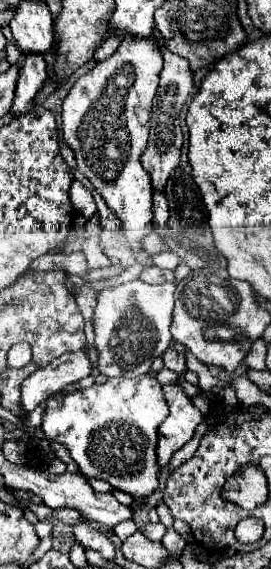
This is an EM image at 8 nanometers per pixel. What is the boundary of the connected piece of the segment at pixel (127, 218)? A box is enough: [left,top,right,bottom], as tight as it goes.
[63,34,163,252]

